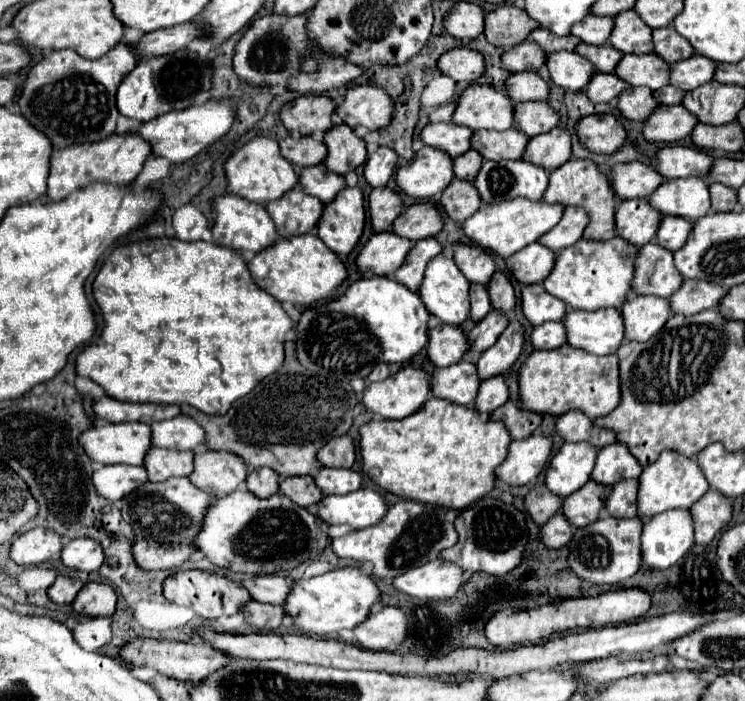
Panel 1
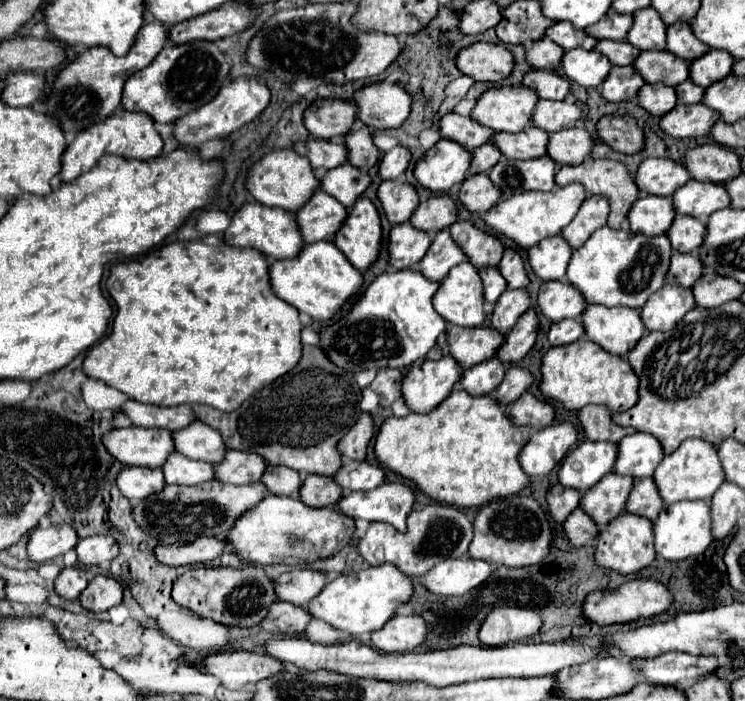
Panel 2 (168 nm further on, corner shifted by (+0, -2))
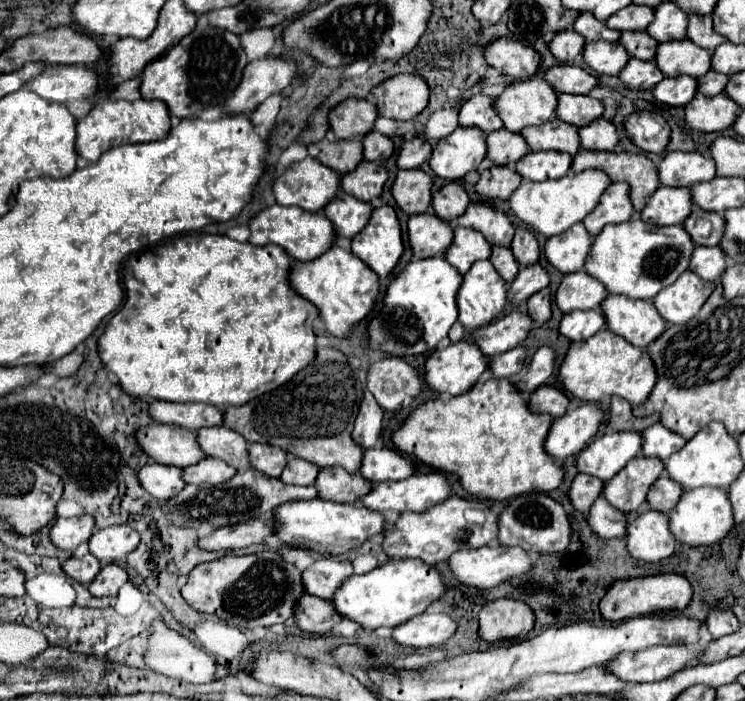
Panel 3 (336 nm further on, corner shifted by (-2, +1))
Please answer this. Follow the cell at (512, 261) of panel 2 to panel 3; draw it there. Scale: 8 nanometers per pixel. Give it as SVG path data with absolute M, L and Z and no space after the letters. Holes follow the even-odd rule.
M519 227L513 241L511 241L511 251L517 259L517 263L521 267L529 267L529 265L535 265L539 261L539 245L537 245L537 239L535 235L525 229L525 227Z

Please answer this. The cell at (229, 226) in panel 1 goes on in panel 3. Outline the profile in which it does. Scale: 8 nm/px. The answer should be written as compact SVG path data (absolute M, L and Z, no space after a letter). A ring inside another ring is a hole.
M273 205L263 211L259 211L251 221L249 221L251 245L267 245L275 243L287 251L287 255L295 261L311 261L319 255L323 255L331 245L333 245L333 225L323 213L309 213L303 211L301 207L283 207L283 205Z

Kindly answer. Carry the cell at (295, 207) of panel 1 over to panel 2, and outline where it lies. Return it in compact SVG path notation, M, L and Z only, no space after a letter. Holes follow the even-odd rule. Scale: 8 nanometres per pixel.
M317 190L313 200L309 200L297 212L297 224L307 244L311 242L333 242L337 230L343 226L347 218L347 208L327 192Z

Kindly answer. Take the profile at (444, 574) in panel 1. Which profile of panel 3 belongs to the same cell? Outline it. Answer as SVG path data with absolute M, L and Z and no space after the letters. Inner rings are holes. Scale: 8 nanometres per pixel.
M487 545L479 549L463 549L453 553L449 557L449 567L455 579L465 585L465 587L475 587L475 589L491 589L499 585L501 581L507 581L511 577L517 577L531 567L531 557L519 549L519 547L501 547L501 545Z

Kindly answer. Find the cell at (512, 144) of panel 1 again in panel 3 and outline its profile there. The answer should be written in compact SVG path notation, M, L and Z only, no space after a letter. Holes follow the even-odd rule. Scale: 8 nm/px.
M551 119L537 127L525 127L521 135L525 135L531 151L565 151L569 155L579 151L577 127L559 119Z

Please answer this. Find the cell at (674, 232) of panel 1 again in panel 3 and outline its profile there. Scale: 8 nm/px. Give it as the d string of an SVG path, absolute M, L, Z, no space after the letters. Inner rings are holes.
M693 207L689 219L685 219L683 227L685 231L691 235L695 245L705 245L705 247L713 247L721 241L723 235L723 217L719 213L709 213L703 209Z

